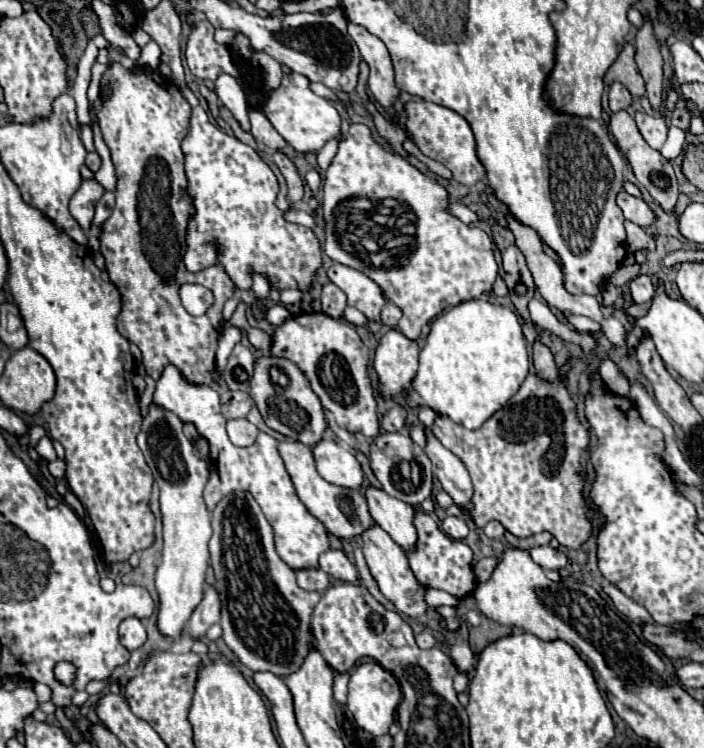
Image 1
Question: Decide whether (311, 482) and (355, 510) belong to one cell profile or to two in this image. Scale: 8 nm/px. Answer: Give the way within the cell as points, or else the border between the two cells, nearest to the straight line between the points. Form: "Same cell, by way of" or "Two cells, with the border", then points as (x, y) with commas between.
Same cell, by way of (336, 492)

